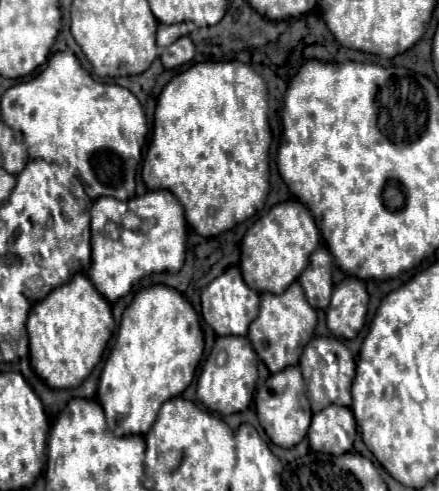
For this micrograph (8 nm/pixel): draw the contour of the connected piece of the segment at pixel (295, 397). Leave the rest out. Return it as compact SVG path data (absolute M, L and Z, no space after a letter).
M287 366L285 370L271 374L267 378L267 382L257 390L255 408L257 408L259 422L273 444L277 444L281 448L291 448L291 446L299 444L307 436L307 428L309 428L311 416L313 416L313 412L309 408L309 400L307 400L307 388L305 388L299 368Z

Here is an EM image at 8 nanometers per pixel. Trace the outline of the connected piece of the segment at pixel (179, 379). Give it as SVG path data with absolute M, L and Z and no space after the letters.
M155 284L139 290L133 302L123 312L115 346L103 364L97 388L97 400L105 410L107 424L113 430L113 434L115 436L147 434L157 418L161 404L173 396L181 396L181 392L191 384L203 356L203 346L205 342L199 318L193 306L183 298L179 290L165 284Z

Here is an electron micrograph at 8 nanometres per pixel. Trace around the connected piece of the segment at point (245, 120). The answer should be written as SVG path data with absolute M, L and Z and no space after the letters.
M237 60L199 62L179 72L157 100L153 138L141 170L143 182L149 190L169 190L175 194L185 208L189 226L203 238L211 238L231 230L263 208L269 192L269 144L271 130L263 78L251 66Z

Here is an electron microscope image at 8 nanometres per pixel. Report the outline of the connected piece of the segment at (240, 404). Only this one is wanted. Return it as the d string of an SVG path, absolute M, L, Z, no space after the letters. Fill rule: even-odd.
M223 336L215 340L213 350L209 352L203 364L203 370L197 380L197 398L211 412L235 414L249 406L255 392L255 382L257 382L257 356L255 350L251 348L251 342L249 340L245 342L243 336ZM221 352L227 356L223 364L217 362L217 356Z

